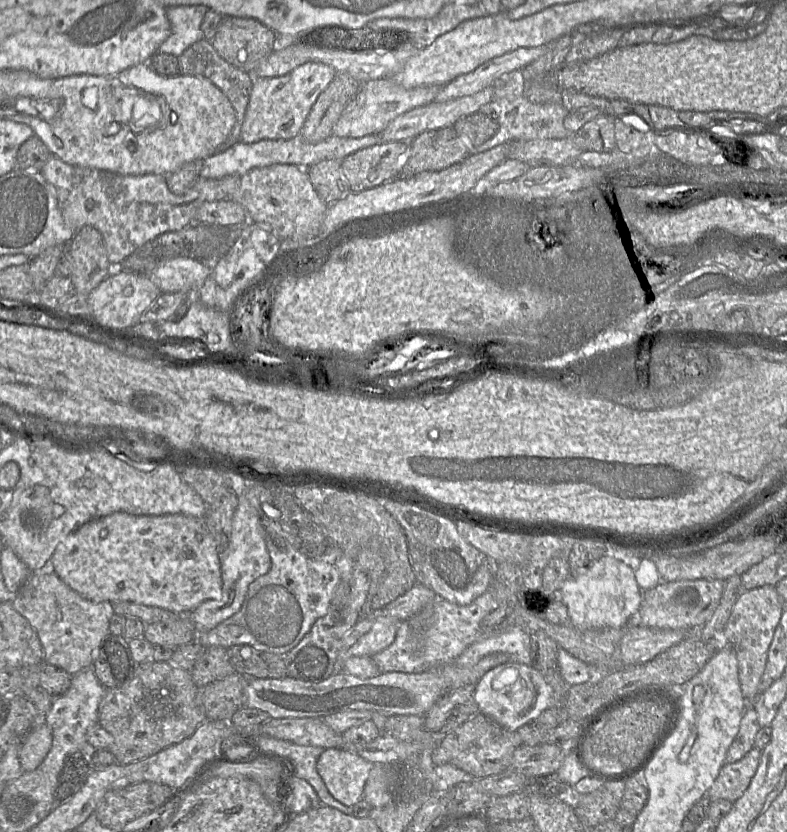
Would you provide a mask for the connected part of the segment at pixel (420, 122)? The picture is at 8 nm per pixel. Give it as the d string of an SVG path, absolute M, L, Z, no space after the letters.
M491 86L469 96L446 102L431 102L409 110L394 120L378 136L381 143L412 141L421 133L453 127L463 116L475 113L493 99Z

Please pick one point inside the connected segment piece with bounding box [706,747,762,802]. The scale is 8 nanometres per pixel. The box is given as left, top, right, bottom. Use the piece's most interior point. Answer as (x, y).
(734, 778)

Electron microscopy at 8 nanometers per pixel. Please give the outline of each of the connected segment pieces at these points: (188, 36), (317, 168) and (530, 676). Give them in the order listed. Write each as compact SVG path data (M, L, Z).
M202 5L167 7L170 35L160 45L158 52L179 57L189 46L201 40L201 23L208 10Z
M323 160L305 170L314 189L327 204L351 193L349 183L342 173L341 161Z
M508 662L486 672L475 685L478 710L504 728L517 731L553 706L553 691L544 676L532 665Z

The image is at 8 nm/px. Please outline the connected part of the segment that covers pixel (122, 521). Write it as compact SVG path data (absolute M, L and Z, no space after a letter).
M115 512L77 527L56 547L50 568L71 589L93 602L133 602L190 614L206 600L222 594L221 556L205 519L183 514L136 516Z

